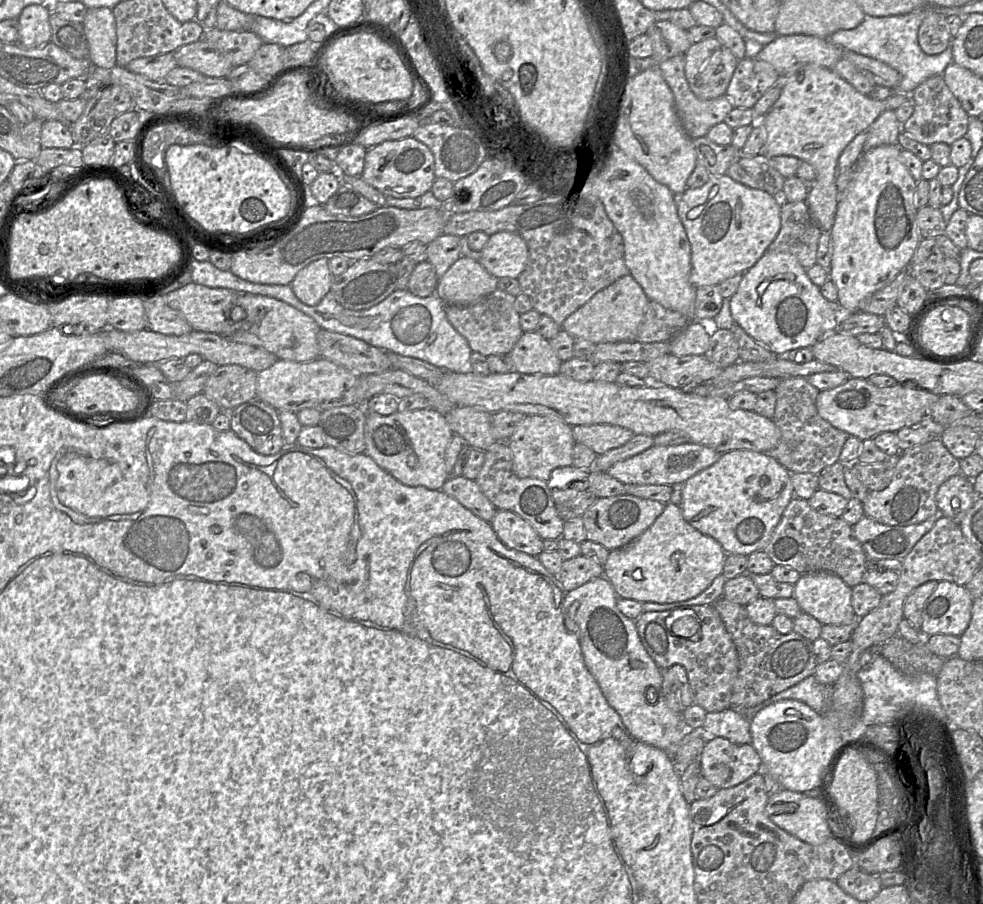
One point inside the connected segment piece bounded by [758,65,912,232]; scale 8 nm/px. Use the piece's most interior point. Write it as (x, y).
(818, 113)

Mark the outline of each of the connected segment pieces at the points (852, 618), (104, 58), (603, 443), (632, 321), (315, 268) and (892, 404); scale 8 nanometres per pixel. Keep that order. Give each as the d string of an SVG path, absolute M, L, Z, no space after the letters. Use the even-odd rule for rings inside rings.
M817 571L802 574L794 584L793 597L798 602L803 613L817 619L822 625L856 625L859 618L852 607L852 588L849 587L838 575L828 571Z
M108 7L87 8L82 22L89 45L88 60L94 66L112 68L116 64L116 22Z
M608 424L573 426L572 432L576 443L588 446L597 455L618 448L635 436L629 429Z
M628 274L594 294L565 319L562 329L575 339L585 339L594 344L635 341L648 302L641 286Z
M321 258L302 268L295 275L290 286L302 303L315 306L330 291L332 279L328 259Z
M849 378L838 387L819 391L816 408L820 417L833 427L864 441L873 439L883 432L896 433L903 427L918 426L928 418L928 408L938 400L939 396L913 383L896 383L890 387L877 387L866 379Z

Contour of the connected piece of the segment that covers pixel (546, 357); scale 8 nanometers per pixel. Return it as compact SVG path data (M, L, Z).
M536 331L524 332L514 348L508 353L513 361L514 371L523 374L557 375L562 361L557 357L547 339Z

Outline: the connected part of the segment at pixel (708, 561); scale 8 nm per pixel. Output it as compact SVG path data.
M667 503L662 514L628 545L611 550L604 574L618 598L668 604L695 598L722 574L727 553L683 517L680 506Z

